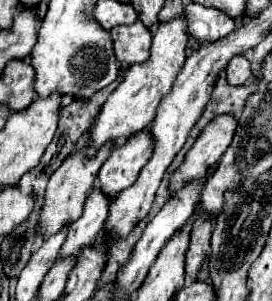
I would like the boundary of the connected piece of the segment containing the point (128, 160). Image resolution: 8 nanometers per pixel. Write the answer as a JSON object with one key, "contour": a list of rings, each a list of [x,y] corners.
{"contour":[[[149,129],[137,133],[137,137],[125,139],[125,145],[115,147],[99,171],[99,187],[103,193],[115,197],[119,191],[133,185],[139,171],[149,161],[149,155],[153,155],[153,137],[149,137]]]}

